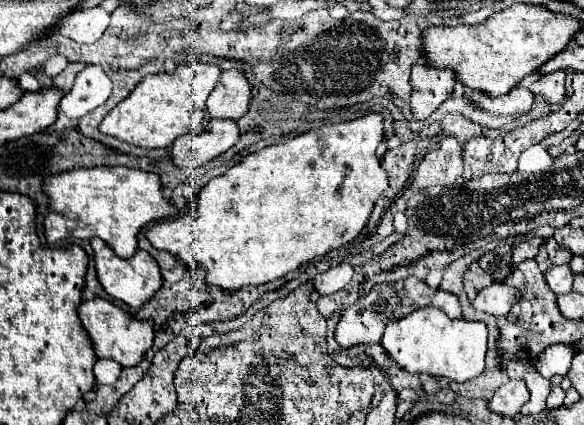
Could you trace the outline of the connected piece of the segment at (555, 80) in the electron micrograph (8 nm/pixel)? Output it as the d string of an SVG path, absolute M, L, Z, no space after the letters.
M550 73L550 77L540 77L528 89L532 91L532 95L540 95L548 105L554 105L560 103L566 95L564 77L566 73Z

